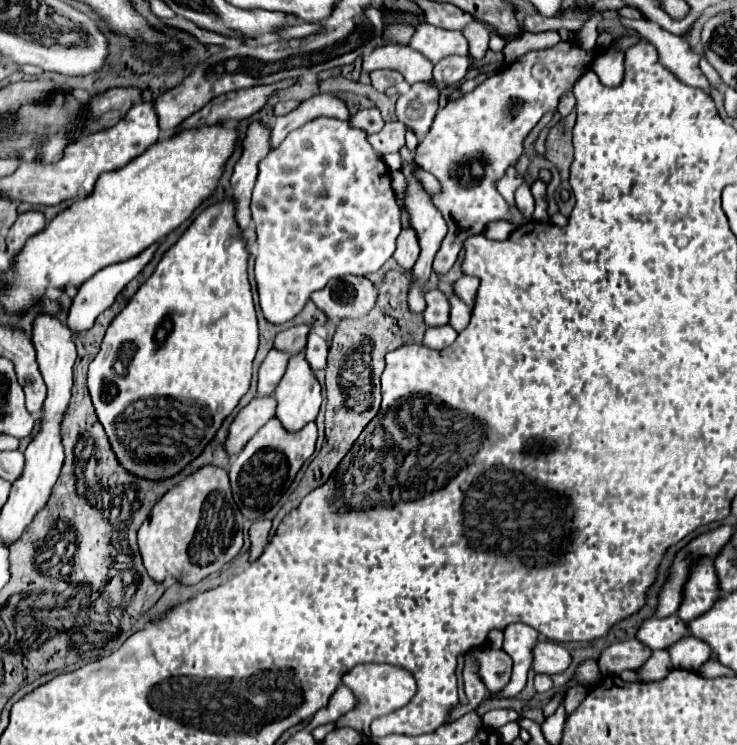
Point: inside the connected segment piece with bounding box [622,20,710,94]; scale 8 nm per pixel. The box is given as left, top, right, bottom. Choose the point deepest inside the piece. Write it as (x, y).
(674, 52)

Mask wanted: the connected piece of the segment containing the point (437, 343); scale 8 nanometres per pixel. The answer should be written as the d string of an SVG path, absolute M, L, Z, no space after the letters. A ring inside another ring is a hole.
M446 324L446 326L440 326L440 328L428 328L426 334L424 334L424 344L428 348L442 350L442 348L448 348L450 344L454 344L456 338L458 338L456 330L450 324Z

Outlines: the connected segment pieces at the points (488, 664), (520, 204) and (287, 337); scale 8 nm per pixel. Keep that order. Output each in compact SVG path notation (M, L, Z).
M488 646L468 652L478 662L478 676L486 684L488 694L498 694L508 682L512 672L512 658L504 650L492 650Z
M522 184L516 190L516 208L522 212L522 216L526 220L532 220L532 214L534 214L534 196L532 196L528 184Z
M294 326L294 328L288 328L288 330L280 332L280 334L276 334L274 348L280 350L280 352L286 352L286 354L296 354L296 352L304 350L308 332L310 332L310 326Z

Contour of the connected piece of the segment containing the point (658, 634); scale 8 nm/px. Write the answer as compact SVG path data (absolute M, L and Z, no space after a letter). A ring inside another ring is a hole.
M672 614L668 618L646 618L638 626L636 640L646 644L650 650L662 650L686 634L688 634L686 624L676 614Z

